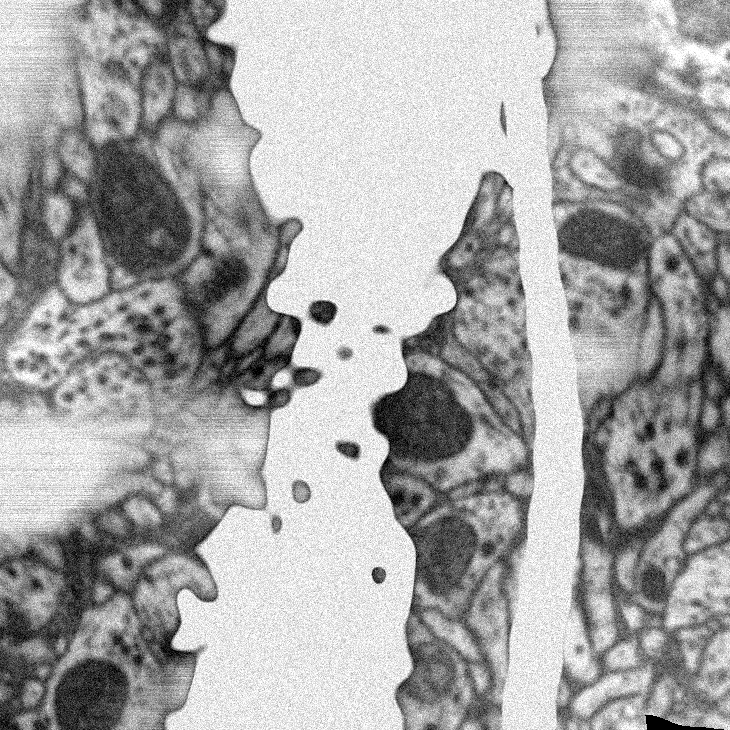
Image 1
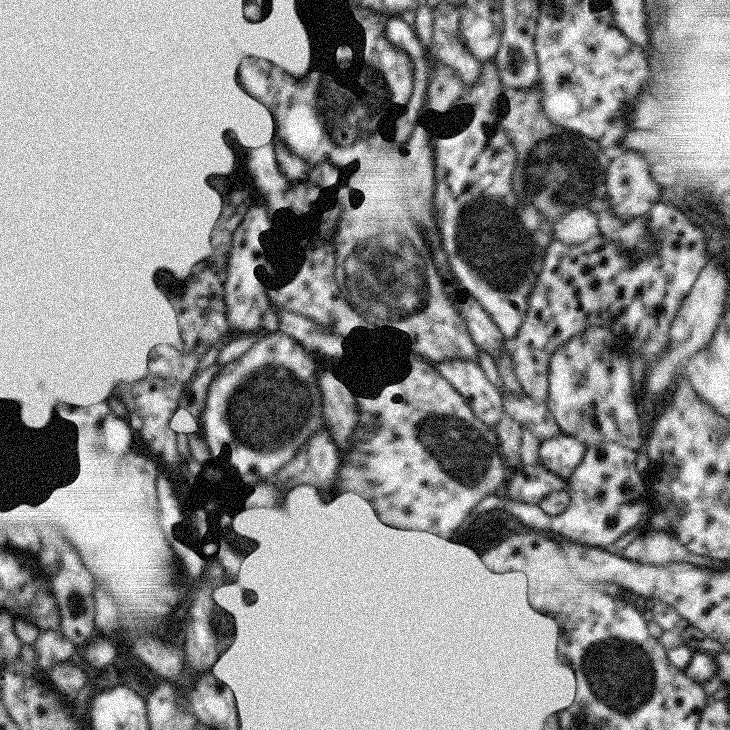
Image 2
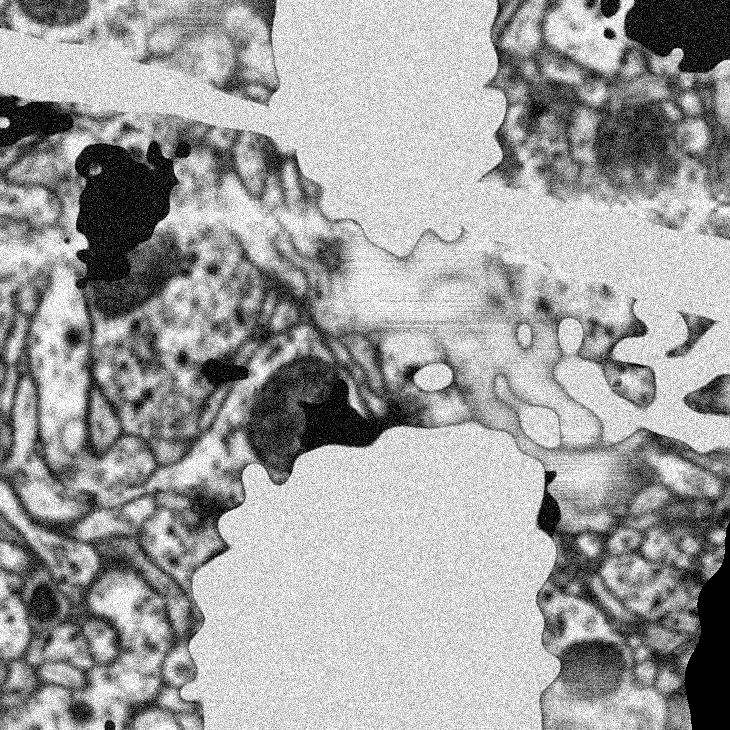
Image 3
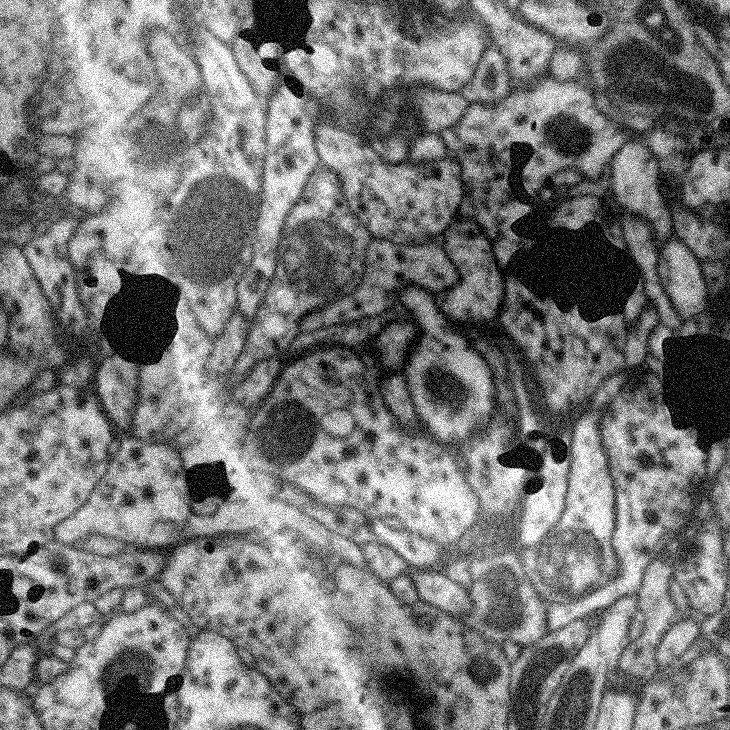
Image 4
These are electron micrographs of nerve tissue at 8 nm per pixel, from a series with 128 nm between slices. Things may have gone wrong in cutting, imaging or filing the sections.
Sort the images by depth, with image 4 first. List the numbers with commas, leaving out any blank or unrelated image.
4, 2, 1, 3

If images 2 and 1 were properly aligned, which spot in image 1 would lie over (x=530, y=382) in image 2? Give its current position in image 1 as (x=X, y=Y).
(x=171, y=408)

